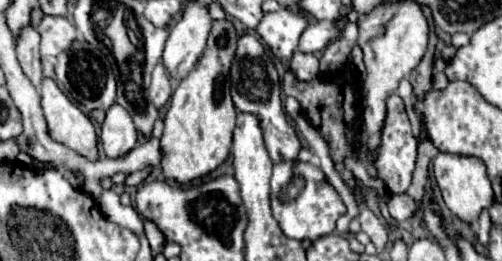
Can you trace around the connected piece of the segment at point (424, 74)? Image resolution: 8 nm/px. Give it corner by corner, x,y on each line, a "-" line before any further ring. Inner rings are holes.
432,18
428,22
430,22
430,28
432,28
428,50
426,50
424,58
420,60
420,64
410,72
410,84
414,88
416,98
424,98
432,90
432,56
434,56
434,46
436,46
436,32
434,32

